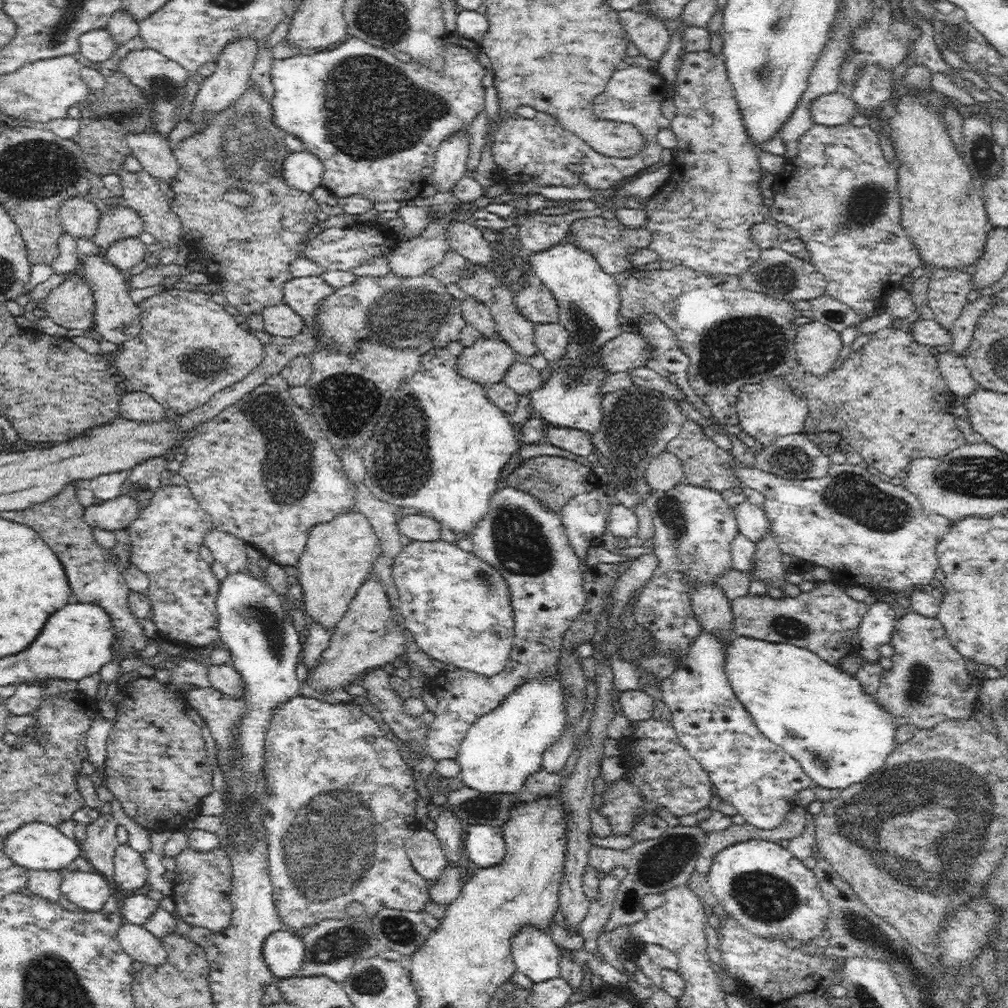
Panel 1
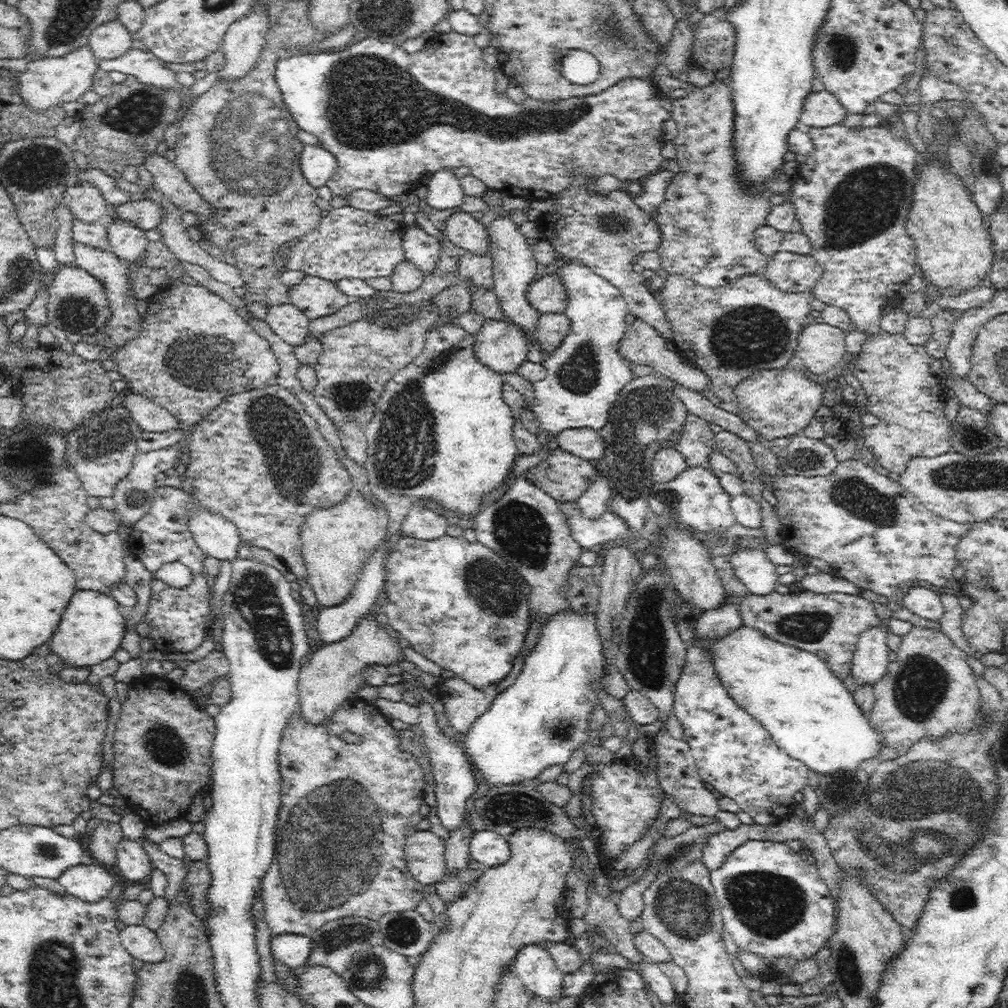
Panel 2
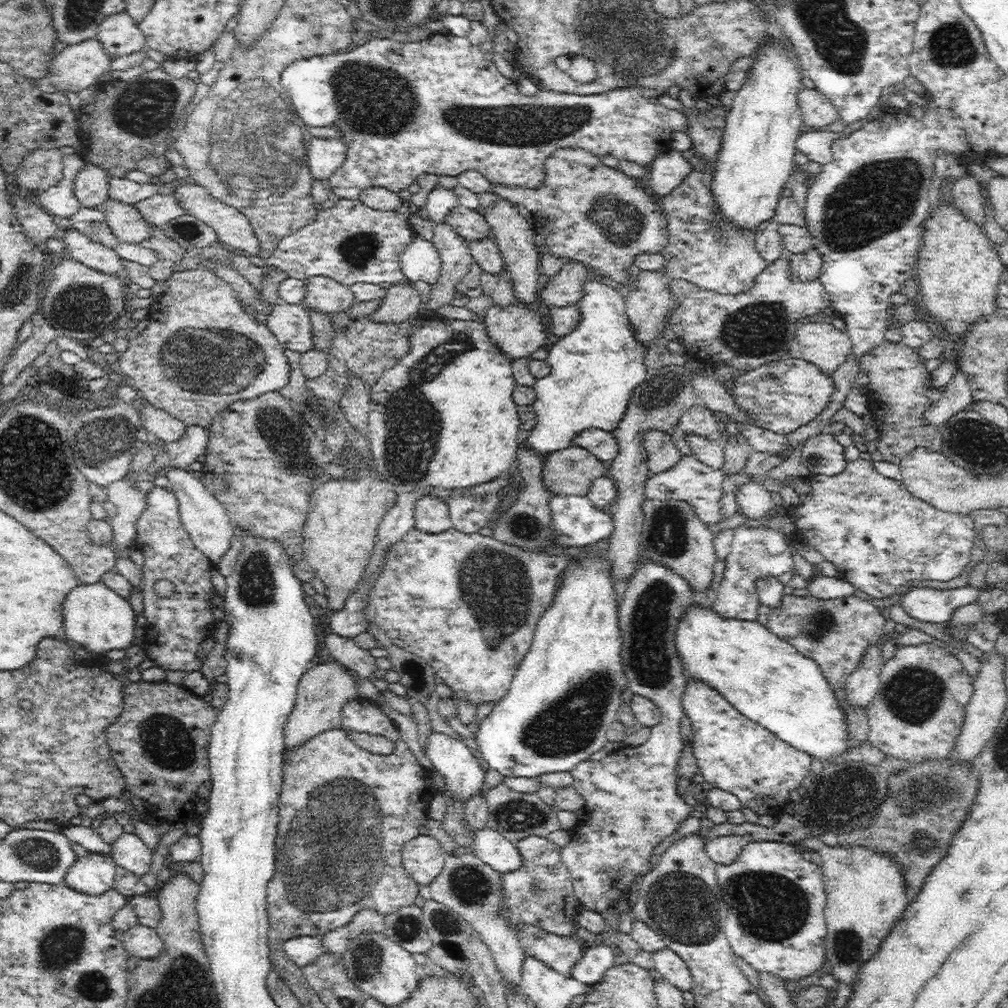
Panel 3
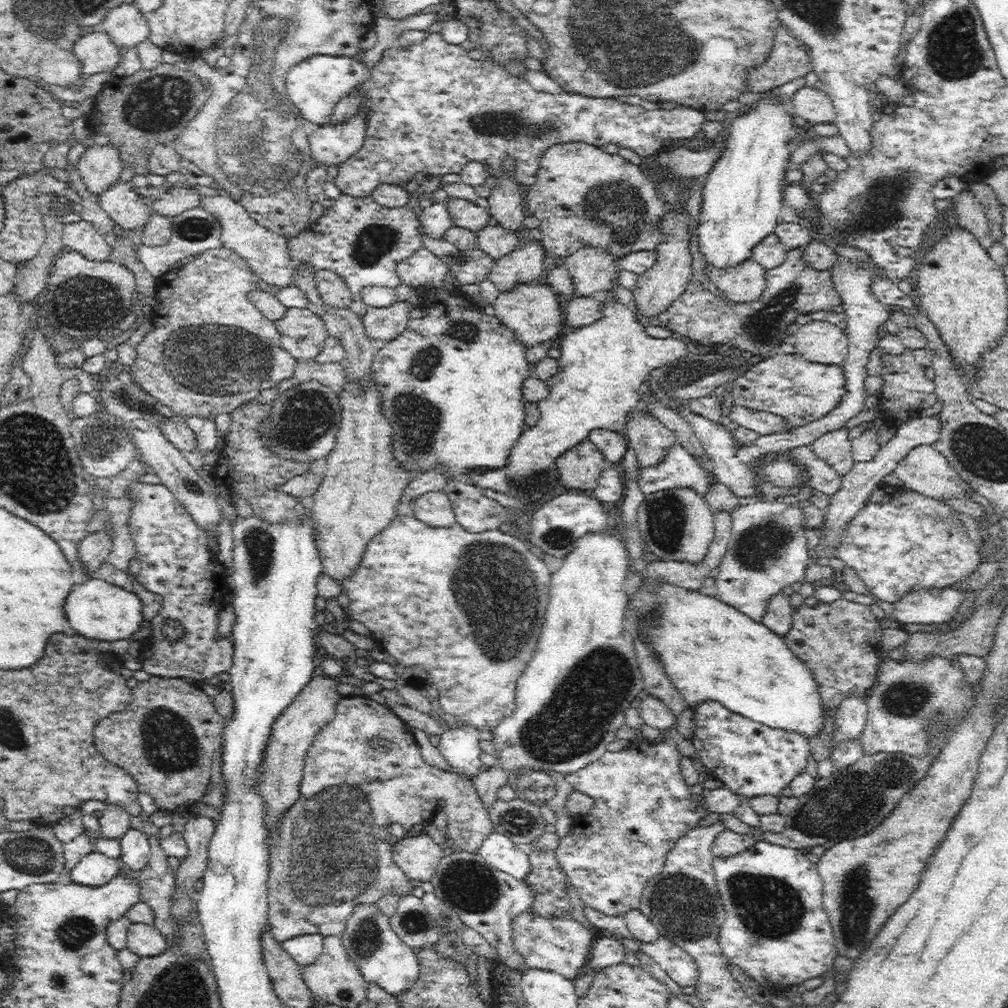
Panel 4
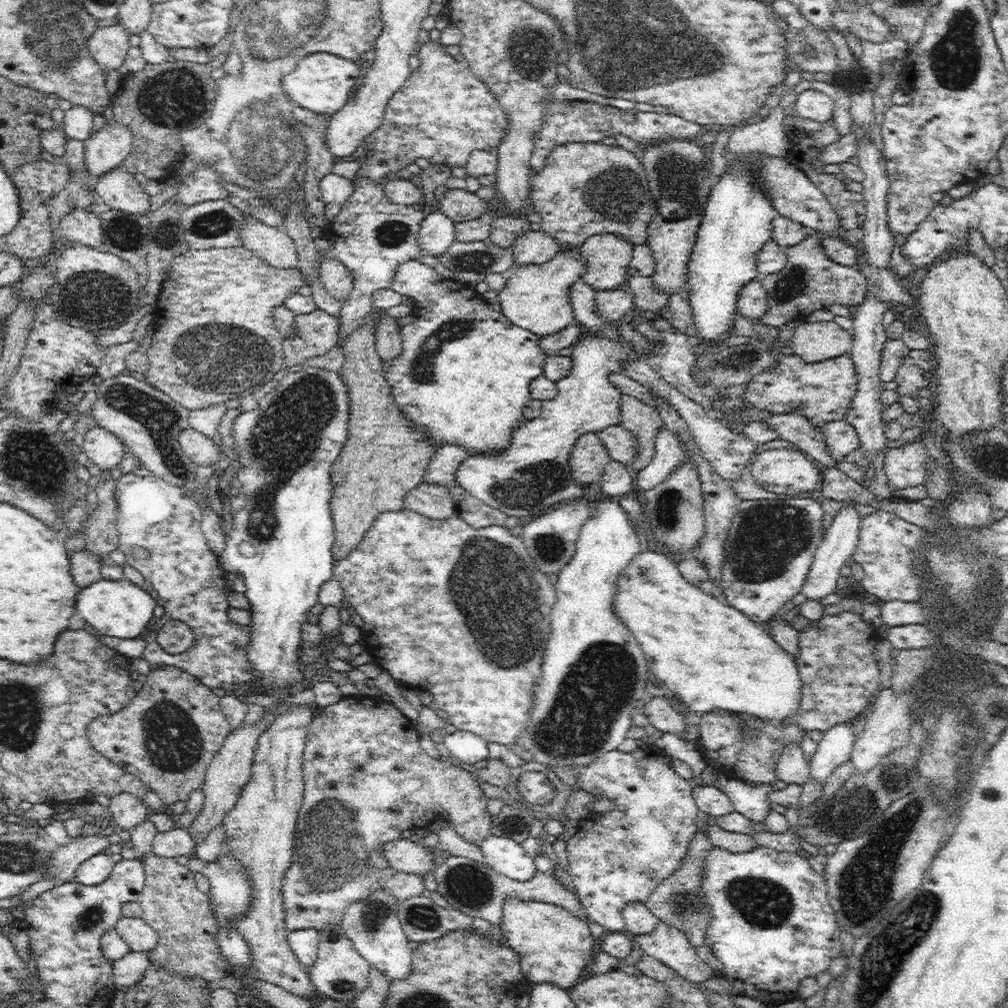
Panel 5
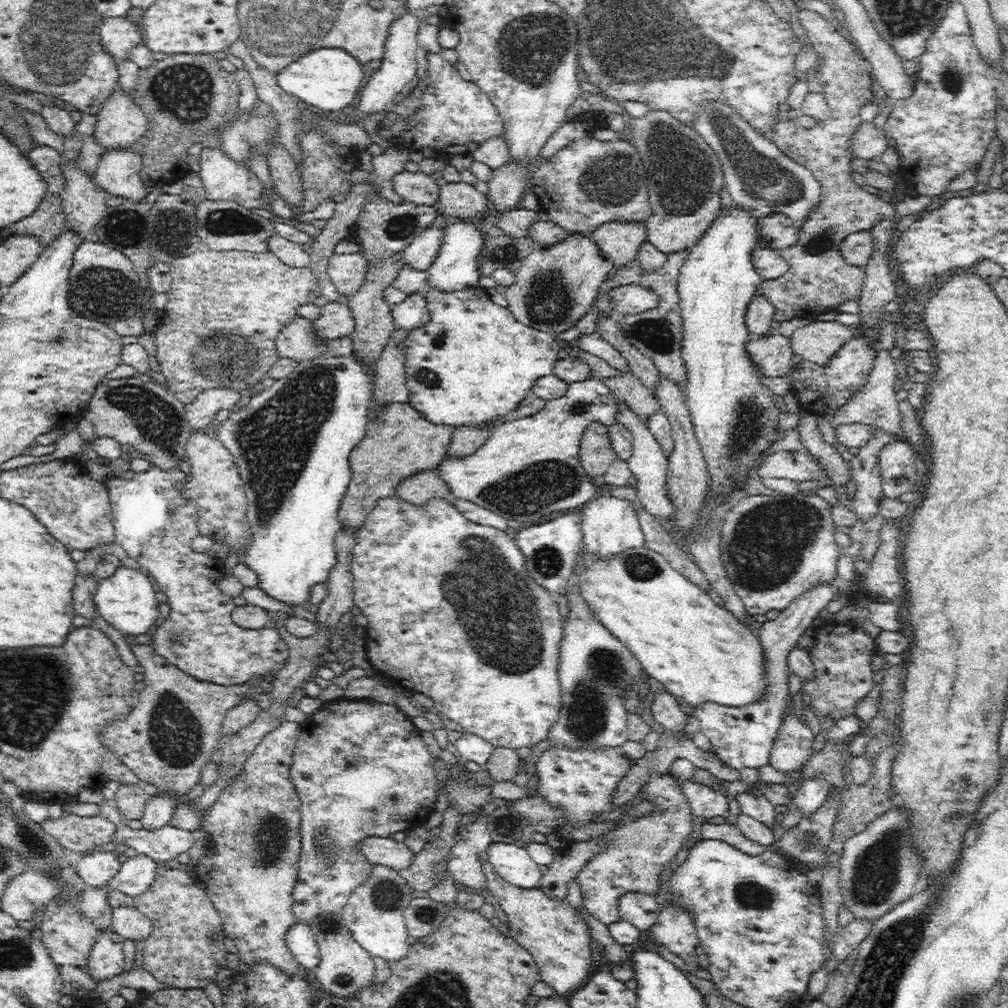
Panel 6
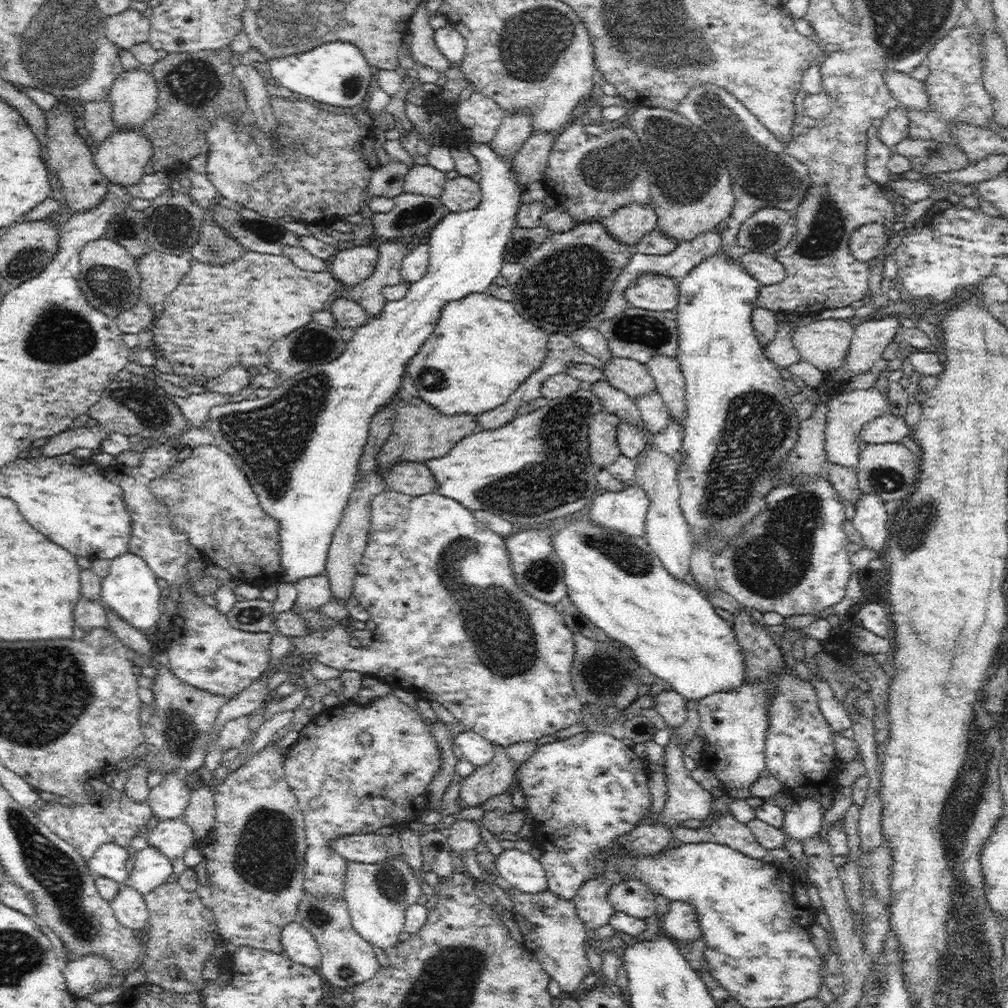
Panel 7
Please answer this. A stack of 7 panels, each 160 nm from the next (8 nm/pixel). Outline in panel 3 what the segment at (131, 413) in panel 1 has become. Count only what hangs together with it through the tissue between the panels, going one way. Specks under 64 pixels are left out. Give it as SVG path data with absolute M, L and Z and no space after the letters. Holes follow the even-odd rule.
M147 401L142 402L139 415L151 437L157 437L165 443L176 442L186 430L184 421Z

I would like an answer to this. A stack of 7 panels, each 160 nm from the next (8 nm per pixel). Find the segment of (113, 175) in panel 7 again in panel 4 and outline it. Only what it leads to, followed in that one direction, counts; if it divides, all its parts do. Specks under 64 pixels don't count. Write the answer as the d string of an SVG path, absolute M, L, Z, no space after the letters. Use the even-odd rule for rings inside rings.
M118 179L99 194L99 205L117 228L142 229L152 213L145 202L145 197L134 191L132 186L132 182Z

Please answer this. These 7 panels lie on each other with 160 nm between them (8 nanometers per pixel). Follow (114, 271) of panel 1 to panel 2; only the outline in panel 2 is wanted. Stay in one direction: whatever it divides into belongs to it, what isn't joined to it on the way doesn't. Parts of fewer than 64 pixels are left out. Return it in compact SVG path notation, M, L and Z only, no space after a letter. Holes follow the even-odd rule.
M79 242L74 243L73 252L75 258L73 260L74 266L86 270L104 285L104 291L106 291L106 297L108 297L108 305L110 305L110 318L106 326L104 326L103 334L111 340L115 349L128 344L128 341L138 334L144 318L136 311L136 298L130 288L129 272L132 266L126 264L124 260L119 259L106 249L91 248Z

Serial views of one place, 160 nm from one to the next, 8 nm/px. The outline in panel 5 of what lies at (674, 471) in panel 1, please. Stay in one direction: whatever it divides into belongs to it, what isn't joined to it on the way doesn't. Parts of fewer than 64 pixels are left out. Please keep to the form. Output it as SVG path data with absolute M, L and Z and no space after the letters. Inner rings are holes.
M621 394L620 424L636 439L634 469L642 471L653 460L658 429L664 427L659 410L636 396Z

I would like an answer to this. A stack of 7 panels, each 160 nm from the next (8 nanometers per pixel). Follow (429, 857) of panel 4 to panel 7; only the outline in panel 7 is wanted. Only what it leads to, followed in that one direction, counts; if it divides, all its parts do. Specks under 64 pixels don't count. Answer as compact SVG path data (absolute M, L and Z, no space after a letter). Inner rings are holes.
M374 832L341 836L331 847L348 861L366 864L376 864L402 852L398 833L382 835Z

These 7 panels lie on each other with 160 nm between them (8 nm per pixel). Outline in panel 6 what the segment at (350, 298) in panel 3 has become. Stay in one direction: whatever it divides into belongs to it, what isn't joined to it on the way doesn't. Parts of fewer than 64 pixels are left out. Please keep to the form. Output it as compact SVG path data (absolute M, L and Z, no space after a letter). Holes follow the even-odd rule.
M359 252L355 254L334 254L330 257L327 273L338 293L346 300L364 284L368 261Z

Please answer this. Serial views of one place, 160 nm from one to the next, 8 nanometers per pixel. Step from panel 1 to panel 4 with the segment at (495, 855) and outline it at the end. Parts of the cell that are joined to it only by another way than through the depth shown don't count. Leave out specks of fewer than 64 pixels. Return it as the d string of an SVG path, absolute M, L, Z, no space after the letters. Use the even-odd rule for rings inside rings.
M494 830L483 840L477 853L488 864L519 881L530 872L528 854L520 850L509 836L498 834Z

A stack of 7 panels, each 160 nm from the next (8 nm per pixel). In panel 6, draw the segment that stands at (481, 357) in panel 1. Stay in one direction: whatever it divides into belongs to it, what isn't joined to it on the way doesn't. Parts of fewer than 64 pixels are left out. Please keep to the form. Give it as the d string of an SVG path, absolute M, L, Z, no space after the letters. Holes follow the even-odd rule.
M576 233L550 245L537 248L524 258L514 276L514 284L506 288L504 295L508 310L518 322L553 334L572 328L595 306L600 284L609 278L612 262L606 259L589 235Z

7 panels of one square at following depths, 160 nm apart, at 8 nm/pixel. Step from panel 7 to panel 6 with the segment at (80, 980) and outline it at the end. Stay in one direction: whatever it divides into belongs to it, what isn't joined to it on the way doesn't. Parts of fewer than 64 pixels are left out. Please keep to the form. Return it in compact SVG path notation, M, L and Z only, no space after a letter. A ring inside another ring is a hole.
M112 931L100 933L88 956L90 977L101 981L115 978L124 971L123 941Z

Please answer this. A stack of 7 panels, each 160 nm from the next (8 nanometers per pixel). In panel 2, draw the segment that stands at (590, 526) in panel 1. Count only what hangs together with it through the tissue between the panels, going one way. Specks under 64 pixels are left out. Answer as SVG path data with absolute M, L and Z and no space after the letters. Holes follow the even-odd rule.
M600 473L597 480L576 500L575 504L585 518L596 520L606 513L606 504L611 496L609 479L606 473Z

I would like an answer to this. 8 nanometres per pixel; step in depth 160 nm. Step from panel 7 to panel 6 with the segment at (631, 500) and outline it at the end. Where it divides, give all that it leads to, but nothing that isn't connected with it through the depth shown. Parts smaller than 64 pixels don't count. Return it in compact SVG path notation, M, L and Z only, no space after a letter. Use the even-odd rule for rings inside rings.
M607 494L586 503L586 508L584 508L581 516L583 534L581 553L586 553L584 557L596 555L596 557L602 557L602 559L609 559L611 556L627 551L629 548L645 544L634 503Z

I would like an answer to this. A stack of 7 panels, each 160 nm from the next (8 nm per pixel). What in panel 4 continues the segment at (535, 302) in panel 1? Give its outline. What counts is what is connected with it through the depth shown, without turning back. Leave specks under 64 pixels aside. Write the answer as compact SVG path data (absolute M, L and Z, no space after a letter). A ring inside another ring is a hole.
M585 247L568 256L564 263L572 275L572 291L578 297L591 297L598 290L611 290L619 271L614 256L602 248Z

